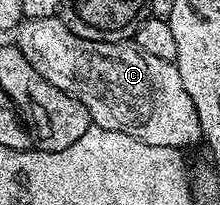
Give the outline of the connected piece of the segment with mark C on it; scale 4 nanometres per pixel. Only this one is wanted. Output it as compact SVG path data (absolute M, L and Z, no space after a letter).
M29 18L17 27L19 50L61 92L69 92L85 104L94 125L125 132L138 142L168 146L182 151L183 146L200 145L201 120L185 84L181 84L174 62L157 60L130 41L98 42L77 36L63 19Z

